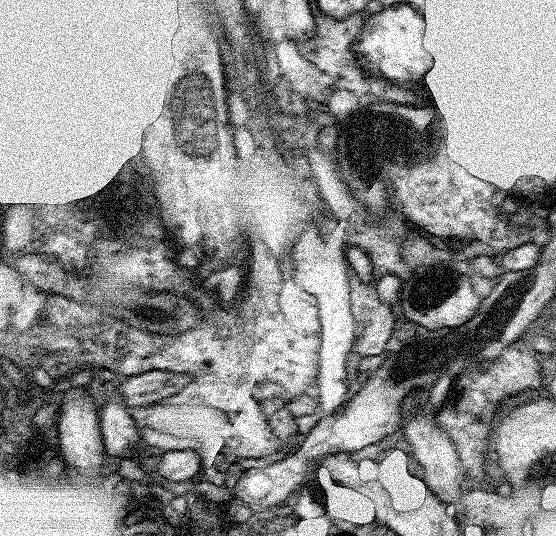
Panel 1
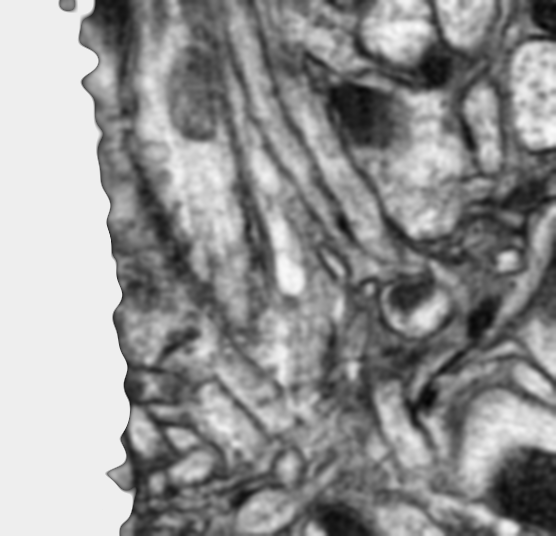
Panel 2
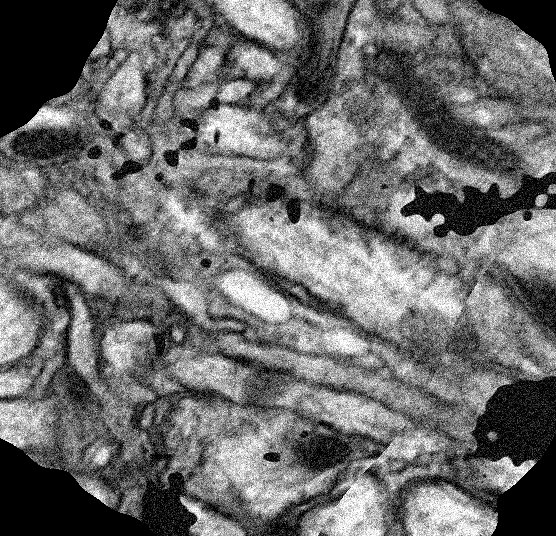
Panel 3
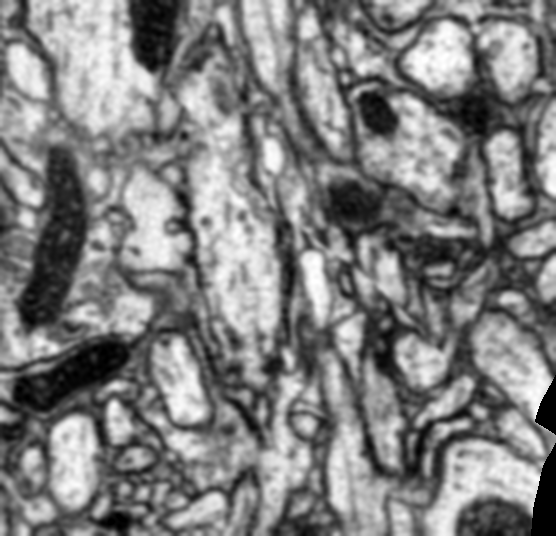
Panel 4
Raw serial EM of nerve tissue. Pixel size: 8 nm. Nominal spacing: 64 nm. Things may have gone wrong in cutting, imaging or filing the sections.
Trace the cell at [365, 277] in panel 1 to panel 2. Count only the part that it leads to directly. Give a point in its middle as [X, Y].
[331, 260]

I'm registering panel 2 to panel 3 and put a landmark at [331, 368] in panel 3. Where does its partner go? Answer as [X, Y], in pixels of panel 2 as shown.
[286, 154]

